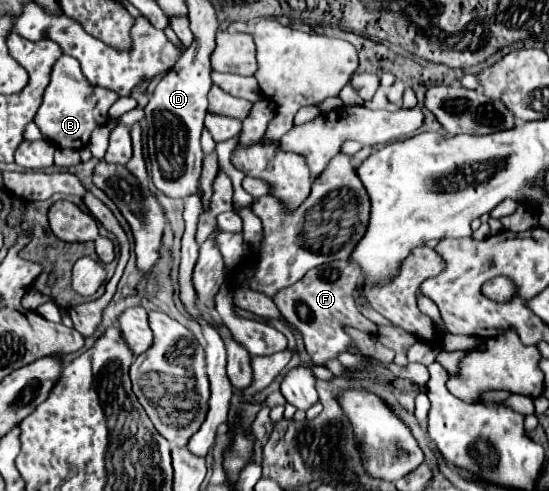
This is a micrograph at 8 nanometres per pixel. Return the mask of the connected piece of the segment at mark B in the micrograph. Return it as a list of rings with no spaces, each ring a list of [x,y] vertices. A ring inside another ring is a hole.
[[[63,55],[51,73],[51,83],[45,89],[43,103],[35,115],[37,127],[43,131],[43,135],[61,149],[83,149],[89,143],[89,137],[95,127],[101,127],[109,121],[109,107],[117,101],[117,93],[111,89],[101,89],[95,85],[89,85],[85,81],[85,75],[81,73],[79,61]]]

